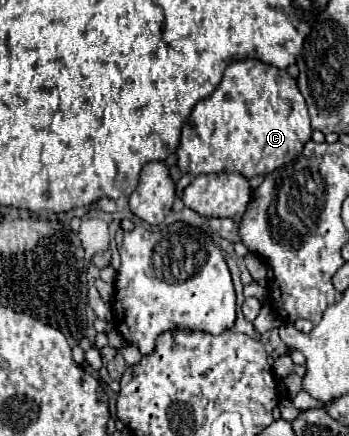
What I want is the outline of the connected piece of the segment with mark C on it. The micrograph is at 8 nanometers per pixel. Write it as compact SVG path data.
M245 59L231 63L213 95L195 105L191 119L183 127L177 165L181 173L191 173L193 177L231 171L251 179L293 161L309 139L307 105L295 79L283 69Z

